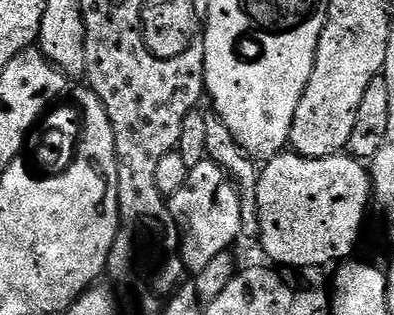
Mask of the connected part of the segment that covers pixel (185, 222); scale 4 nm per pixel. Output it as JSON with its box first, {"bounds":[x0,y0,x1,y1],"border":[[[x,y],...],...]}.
{"bounds":[169,159,244,275],"border":[[[208,159],[187,170],[185,187],[169,198],[169,213],[175,217],[174,228],[180,234],[187,233],[183,241],[183,261],[191,275],[197,275],[217,255],[228,252],[244,226],[241,215],[239,191],[234,181],[224,173],[223,168]]]}

